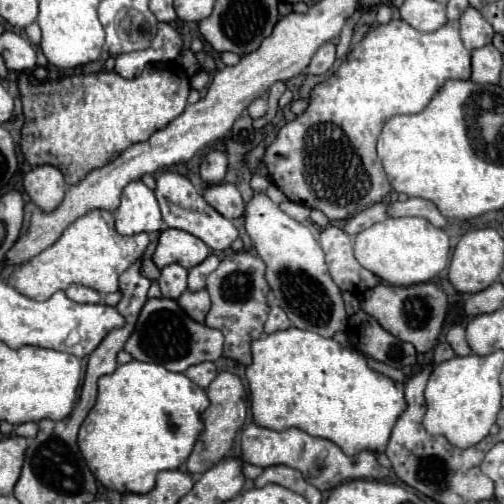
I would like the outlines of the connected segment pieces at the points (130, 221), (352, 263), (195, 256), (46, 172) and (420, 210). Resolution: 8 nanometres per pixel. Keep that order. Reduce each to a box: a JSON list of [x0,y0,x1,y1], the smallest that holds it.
[[116,182,164,236],[320,226,380,294],[152,228,210,268],[24,166,66,212],[388,198,448,228]]

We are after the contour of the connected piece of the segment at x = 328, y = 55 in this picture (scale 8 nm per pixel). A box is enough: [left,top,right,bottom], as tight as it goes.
[306,42,336,74]

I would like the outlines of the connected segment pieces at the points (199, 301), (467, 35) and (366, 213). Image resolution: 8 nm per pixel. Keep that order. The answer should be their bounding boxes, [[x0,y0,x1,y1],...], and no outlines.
[[176,290,210,322],[460,8,494,50],[344,202,388,236]]

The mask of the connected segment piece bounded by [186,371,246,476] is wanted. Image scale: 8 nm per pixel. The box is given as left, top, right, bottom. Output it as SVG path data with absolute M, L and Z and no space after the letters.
M221 371L206 388L210 406L206 408L206 412L202 412L200 420L204 424L204 430L200 432L192 454L186 460L186 470L194 476L194 474L204 474L208 468L212 468L214 464L218 464L220 458L224 458L232 444L234 438L242 429L244 418L246 418L246 402L244 402L244 386L240 382L240 378L229 371Z

